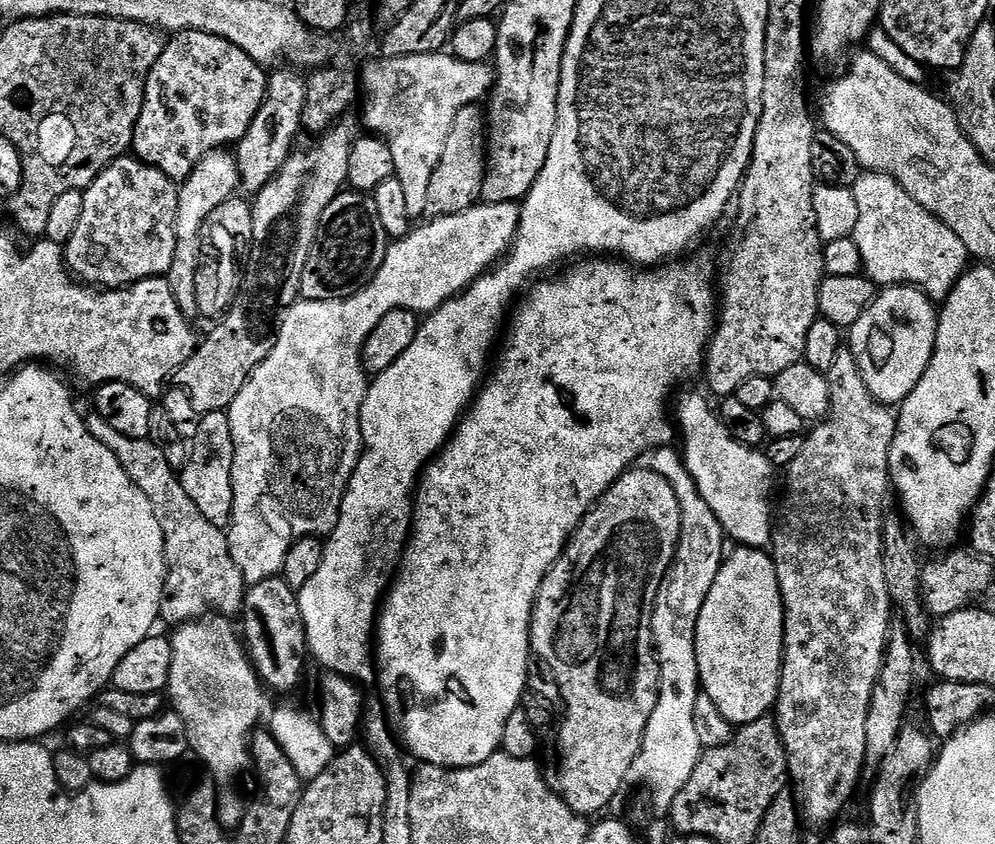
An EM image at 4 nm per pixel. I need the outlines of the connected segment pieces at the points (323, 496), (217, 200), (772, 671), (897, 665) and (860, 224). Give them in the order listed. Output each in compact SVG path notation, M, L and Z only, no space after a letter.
M477 202L473 208L468 208L462 214L450 214L449 217L438 217L424 222L421 228L413 227L407 236L401 240L389 243L388 253L382 262L382 266L374 274L374 278L359 292L353 296L347 296L344 300L300 300L287 305L282 319L278 325L274 350L256 367L250 374L246 386L238 390L238 398L228 405L226 415L230 424L230 434L232 435L232 445L234 446L234 456L232 458L232 515L226 525L226 535L228 537L228 555L235 562L236 568L244 576L245 585L251 586L279 577L284 570L284 559L286 554L307 536L317 538L327 537L329 532L334 530L338 522L340 513L340 503L344 497L344 492L348 489L348 483L352 477L352 471L356 468L356 463L360 461L360 453L364 446L362 430L360 429L360 411L362 402L368 393L370 383L369 373L364 370L364 343L366 338L390 314L395 308L410 308L421 310L435 310L441 308L447 300L452 300L463 293L468 285L474 283L479 276L485 275L493 266L500 263L508 254L508 249L512 247L512 241L516 239L516 231L520 225L520 204L516 202L502 202L501 204L485 204Z
M228 150L212 152L210 155L204 156L202 162L198 162L198 166L190 174L190 178L186 178L179 185L176 249L174 250L174 262L170 266L166 279L172 287L174 302L178 302L178 310L182 310L184 316L189 318L200 316L196 301L196 275L200 265L202 226L206 222L206 218L210 218L210 214L214 214L214 210L218 210L218 206L222 206L222 202L233 199L237 195L240 187L236 157Z
M759 548L735 549L737 552L727 557L718 570L718 578L710 586L710 592L706 594L706 600L702 602L702 610L698 614L696 622L696 658L698 660L698 674L700 675L700 687L703 695L708 696L714 702L714 706L734 726L749 724L758 718L769 715L773 711L776 695L780 693L780 666L784 659L784 603L780 597L780 587L776 577L776 568L772 565L772 557L767 551Z
M893 635L887 641L883 668L876 679L876 685L868 703L868 713L864 723L864 733L866 734L864 766L868 770L879 768L882 758L886 758L886 754L890 754L890 746L894 746L900 729L906 724L906 720L900 717L904 712L904 703L912 696L912 675L916 672L916 660L912 657L911 646L902 637L895 636Z
M864 172L857 176L850 189L858 210L856 225L850 238L856 243L863 275L877 286L911 286L920 289L933 302L943 301L949 289L956 284L970 264L966 246L962 246L958 236L940 220L922 210L903 188L888 176L877 172Z

